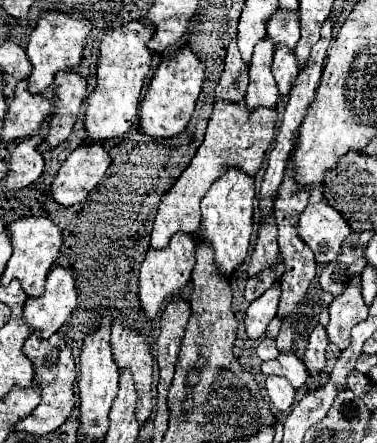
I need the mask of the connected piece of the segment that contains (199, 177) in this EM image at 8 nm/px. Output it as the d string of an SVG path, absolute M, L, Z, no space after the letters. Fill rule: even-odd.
M218 100L214 104L202 146L198 148L190 166L180 174L176 184L160 200L154 226L152 226L152 234L150 234L150 248L166 248L166 244L178 230L194 232L198 228L200 200L208 192L210 184L218 180L230 166L236 166L244 170L246 174L254 176L260 170L264 154L274 140L274 128L276 128L274 108L256 108L250 112L244 100L240 102Z

